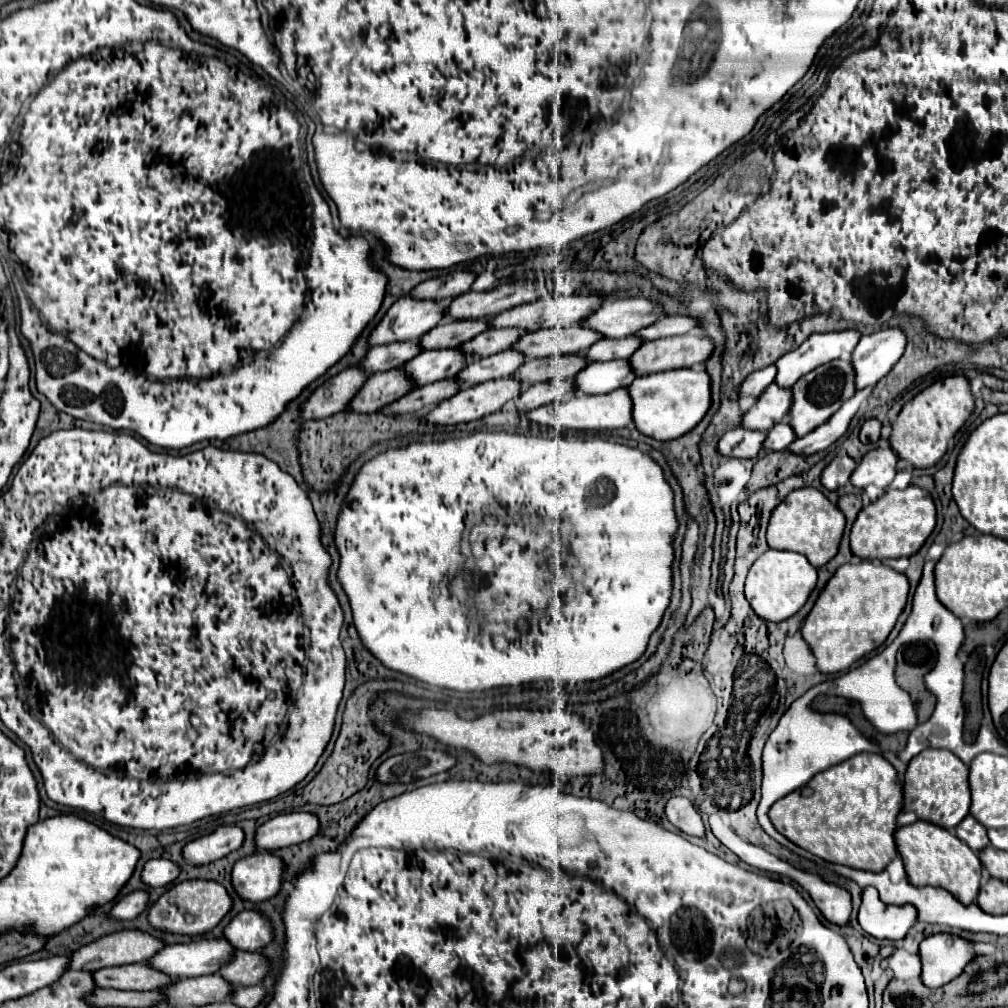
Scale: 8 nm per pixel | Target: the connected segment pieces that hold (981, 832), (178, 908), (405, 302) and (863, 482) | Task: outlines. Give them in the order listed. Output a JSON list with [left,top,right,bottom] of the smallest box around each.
[[957,814,989,854],[149,880,233,934],[371,296,445,346],[851,448,899,488]]

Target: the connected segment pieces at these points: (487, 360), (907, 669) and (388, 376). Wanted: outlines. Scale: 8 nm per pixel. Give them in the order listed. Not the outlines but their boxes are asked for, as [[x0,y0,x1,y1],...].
[[459,348,525,386],[897,642,937,722],[351,368,417,412]]

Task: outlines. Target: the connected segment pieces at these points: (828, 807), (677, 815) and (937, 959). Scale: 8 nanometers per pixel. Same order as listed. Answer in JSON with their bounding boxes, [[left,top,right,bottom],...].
[[769,752,903,872],[667,798,705,838],[919,934,977,988]]

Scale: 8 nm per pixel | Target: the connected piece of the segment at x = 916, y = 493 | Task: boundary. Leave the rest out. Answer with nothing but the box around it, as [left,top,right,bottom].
[851,486,935,560]

